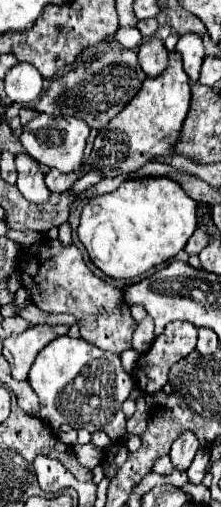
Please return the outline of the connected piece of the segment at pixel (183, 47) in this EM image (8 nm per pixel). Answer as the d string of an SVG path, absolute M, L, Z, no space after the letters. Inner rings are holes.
M186 33L186 35L180 37L180 41L176 45L176 51L184 59L184 71L188 73L188 77L192 81L198 81L200 67L202 67L202 61L204 61L202 39L198 35L194 35L194 33Z

